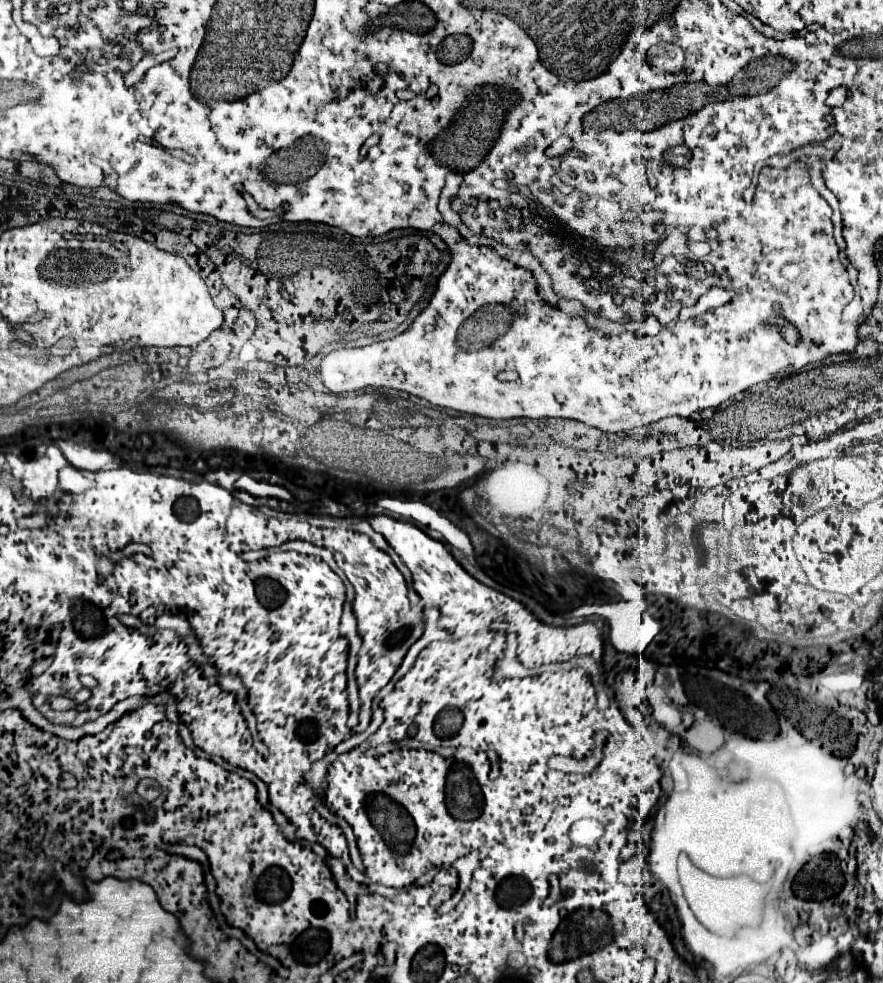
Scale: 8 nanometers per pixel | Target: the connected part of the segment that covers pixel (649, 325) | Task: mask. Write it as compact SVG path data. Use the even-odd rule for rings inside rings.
M653 315L647 317L643 323L639 323L637 326L637 331L640 331L640 336L642 336L641 330L643 328L643 336L655 336L663 328L659 323L657 318Z

